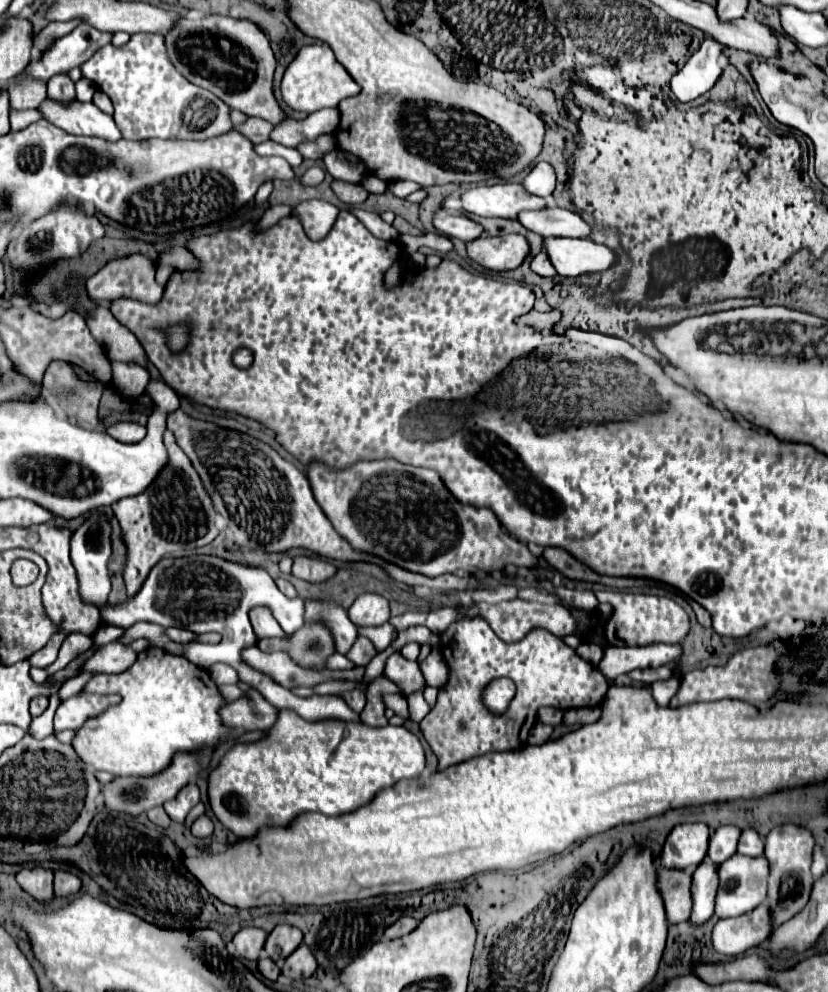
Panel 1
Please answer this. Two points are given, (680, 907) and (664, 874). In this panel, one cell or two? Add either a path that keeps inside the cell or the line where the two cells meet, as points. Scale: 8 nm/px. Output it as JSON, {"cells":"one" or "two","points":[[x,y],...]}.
{"cells":"one","points":[[671,892]]}

